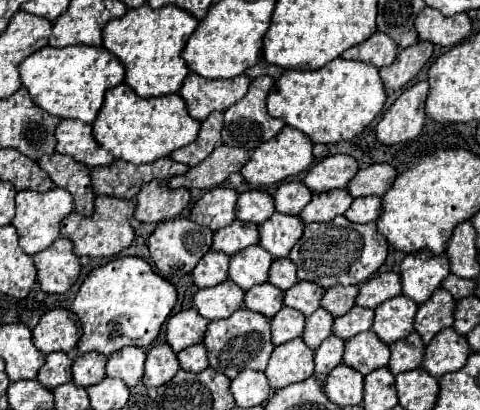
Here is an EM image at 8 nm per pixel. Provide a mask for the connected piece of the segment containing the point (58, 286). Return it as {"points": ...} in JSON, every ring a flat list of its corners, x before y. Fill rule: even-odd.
{"points":[[58,237,48,249,36,253,34,265,44,293,64,293,80,275,80,261,74,253,74,243,66,237]]}

